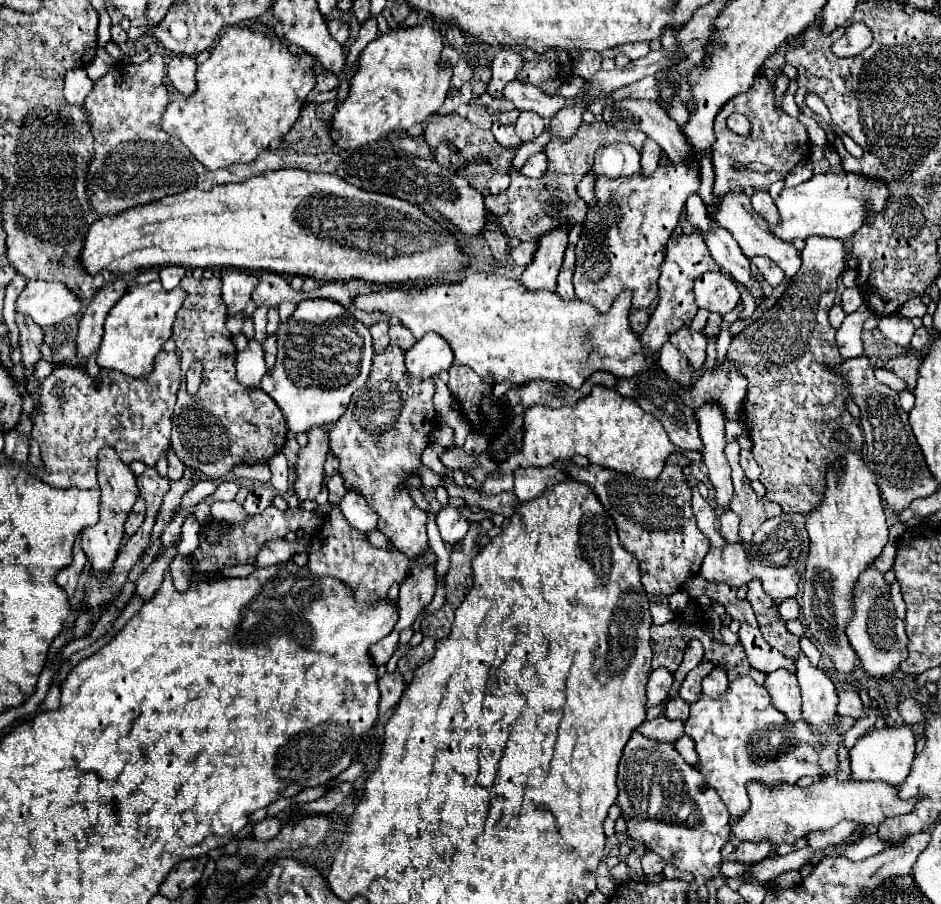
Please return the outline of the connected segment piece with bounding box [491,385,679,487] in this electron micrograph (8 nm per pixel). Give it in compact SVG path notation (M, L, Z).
M597 385L585 399L579 399L571 407L531 407L525 413L521 449L515 451L509 447L509 457L499 463L499 469L491 477L503 473L503 477L509 479L509 487L513 487L511 477L517 467L547 467L555 461L583 455L595 465L621 473L633 473L637 479L657 479L663 471L665 459L677 451L679 449L661 427L661 421L647 415L635 399Z

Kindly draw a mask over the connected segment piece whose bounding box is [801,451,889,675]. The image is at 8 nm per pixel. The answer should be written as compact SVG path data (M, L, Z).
M847 451L833 467L829 467L823 499L807 513L805 529L811 539L801 597L807 631L815 645L831 657L837 671L851 675L859 665L857 653L851 649L845 635L845 625L853 617L853 585L861 571L877 559L889 539L885 509L875 485L875 475L867 469L861 453Z

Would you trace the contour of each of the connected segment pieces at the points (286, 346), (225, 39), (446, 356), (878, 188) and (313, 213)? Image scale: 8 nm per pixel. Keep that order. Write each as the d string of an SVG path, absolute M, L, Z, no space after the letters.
M331 299L301 301L295 313L279 325L277 347L275 367L261 379L261 389L275 399L293 433L335 423L371 371L373 343L369 329Z
M229 27L227 31L225 31L225 35L219 39L219 43L217 43L217 47L211 51L211 57L205 61L205 63L201 63L201 65L197 65L197 93L193 93L191 97L187 97L187 99L175 99L173 103L169 103L167 105L167 111L165 111L165 115L163 115L163 119L161 119L161 127L163 127L163 131L167 131L167 133L171 133L171 135L175 135L175 137L179 137L181 141L183 141L183 145L207 167L207 169L221 169L221 167L227 167L227 165L231 165L231 163L251 163L263 149L267 149L269 147L269 143L271 141L279 141L279 139L283 139L283 135L293 127L293 123L297 121L297 117L299 117L299 113L301 113L301 109L303 109L303 105L305 105L305 101L307 101L307 95L313 91L313 87L315 87L315 75L313 75L313 65L315 65L315 57L313 55L309 55L309 53L293 53L291 49L289 49L289 45L285 45L283 41L281 41L281 37L277 37L277 33L273 31L271 35L265 35L265 33L257 33L257 31L247 31L247 29L243 29L243 27Z
M425 333L407 353L405 365L413 377L427 379L439 371L449 369L453 361L453 351L449 343L437 333Z
M827 173L827 175L813 175L809 181L797 185L795 189L783 189L777 197L777 207L781 213L781 223L771 227L771 231L783 239L793 241L795 237L835 237L847 239L861 225L867 223L869 213L881 213L889 201L889 187L881 179L871 179L861 173Z
M283 169L283 171L269 171L257 177L251 177L243 183L225 183L225 185L217 185L211 191L199 191L199 189L189 189L177 195L169 195L167 199L159 199L155 203L149 205L141 205L141 207L133 207L129 211L123 211L121 215L115 217L101 217L99 221L95 221L89 229L89 235L85 239L83 251L81 251L81 265L89 271L89 275L99 273L101 269L109 269L113 273L129 273L135 269L147 269L147 267L159 267L159 265L185 265L185 267L201 267L201 269L209 269L209 267L239 267L239 269L269 269L273 273L281 273L281 275L301 275L301 277L311 277L317 281L349 281L349 279L365 279L365 281L373 281L379 285L387 285L387 283L417 283L417 281L427 281L431 279L431 275L441 273L441 271L461 271L465 265L467 257L461 253L457 239L447 233L439 223L435 223L431 217L427 217L417 205L407 203L403 199L391 197L391 195L381 195L381 193L369 193L363 189L357 189L349 183L345 183L343 179L339 179L337 175L329 175L329 173L307 173L307 171L299 171L299 169Z

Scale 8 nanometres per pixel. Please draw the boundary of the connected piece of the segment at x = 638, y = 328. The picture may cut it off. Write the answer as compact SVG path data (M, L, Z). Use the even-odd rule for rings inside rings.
M633 309L631 311L631 327L635 333L643 333L649 321L649 311L647 309Z

